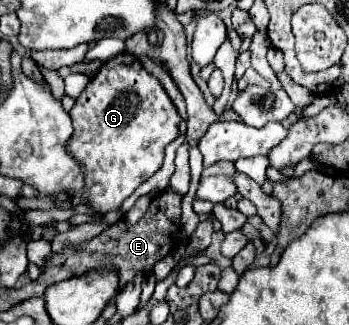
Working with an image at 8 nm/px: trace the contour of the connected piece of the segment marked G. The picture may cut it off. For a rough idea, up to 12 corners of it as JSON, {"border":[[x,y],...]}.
{"border":[[128,52],[76,98],[84,204],[118,210],[180,134]]}

